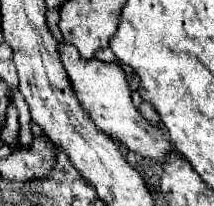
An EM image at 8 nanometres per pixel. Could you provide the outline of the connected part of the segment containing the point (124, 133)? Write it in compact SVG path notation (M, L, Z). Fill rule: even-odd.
M66 42L60 44L60 56L62 56L62 64L68 72L68 78L72 82L72 88L74 88L76 96L80 98L80 104L90 112L90 118L94 120L94 124L108 136L114 136L118 142L122 142L130 152L136 152L144 158L150 158L150 160L162 164L166 160L166 154L172 152L168 134L162 128L152 126L138 112L138 108L132 102L132 92L130 92L124 70L116 64L106 64L106 62L100 62L94 58L84 60L80 56L80 52L76 52L76 48Z

